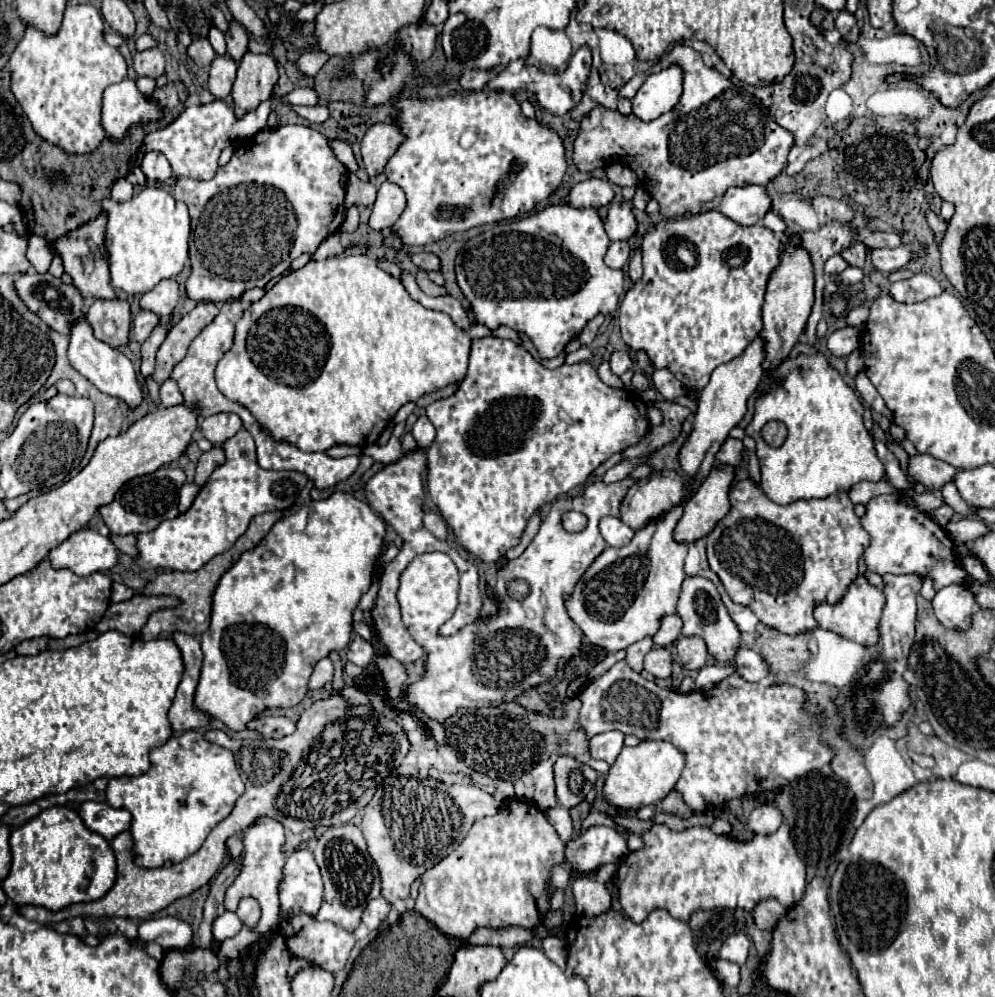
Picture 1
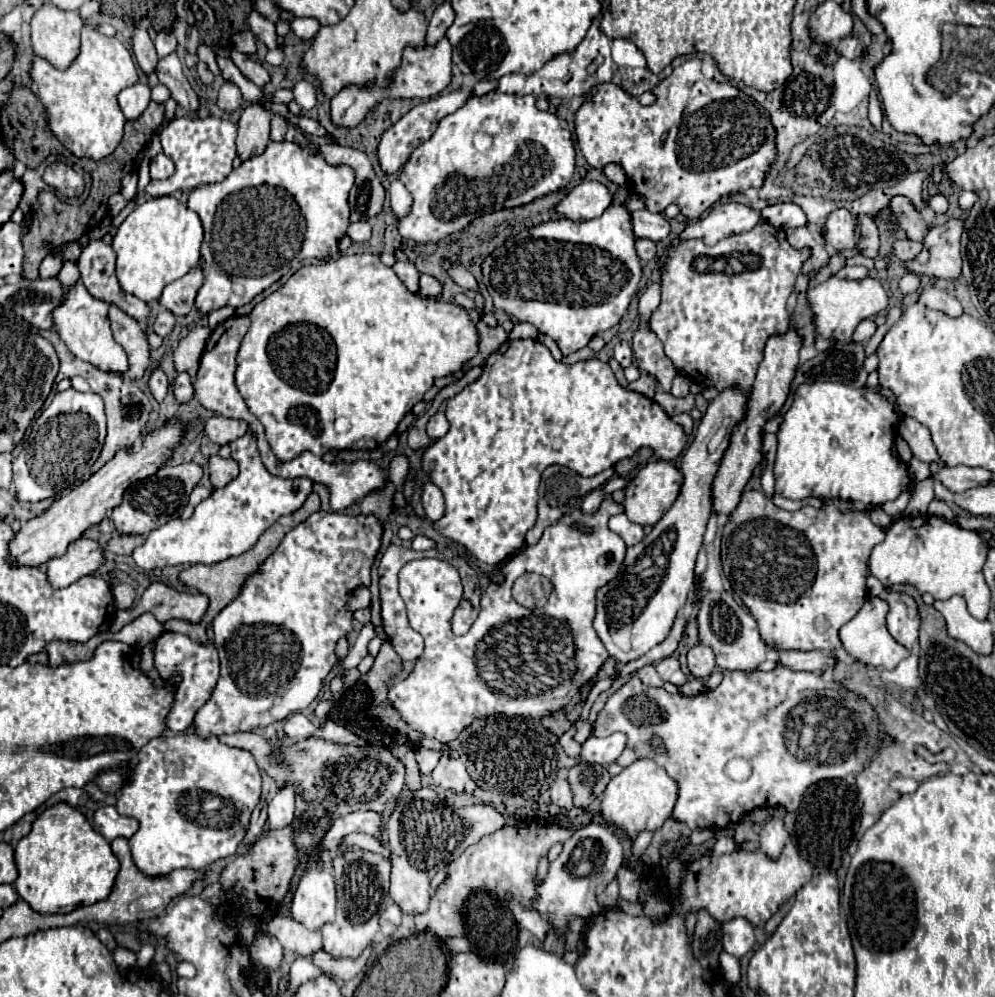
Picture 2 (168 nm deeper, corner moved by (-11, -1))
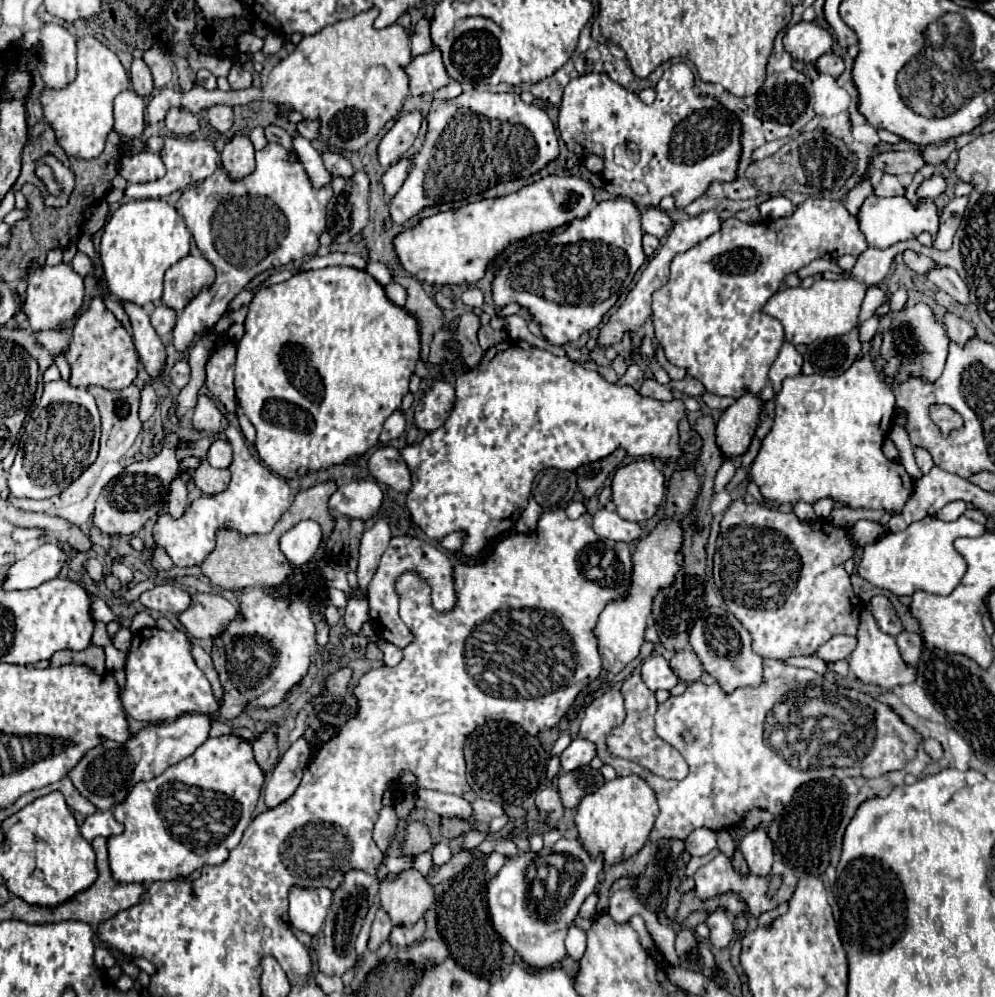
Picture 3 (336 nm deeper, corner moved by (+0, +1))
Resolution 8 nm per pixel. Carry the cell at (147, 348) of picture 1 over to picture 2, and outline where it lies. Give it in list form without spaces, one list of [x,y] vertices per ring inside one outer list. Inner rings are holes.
[[[155,368],[151,378],[149,378],[149,388],[151,388],[151,394],[155,396],[157,402],[161,402],[167,394],[167,388],[169,388],[169,382],[167,382],[167,376],[161,368]]]

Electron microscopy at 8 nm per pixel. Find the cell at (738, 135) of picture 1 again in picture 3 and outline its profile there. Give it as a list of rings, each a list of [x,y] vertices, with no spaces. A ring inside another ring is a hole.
[[[684,62],[672,64],[664,72],[656,86],[656,100],[652,104],[642,104],[638,94],[622,88],[604,72],[584,74],[570,80],[560,102],[558,130],[560,138],[576,156],[586,158],[596,154],[604,160],[600,176],[608,194],[630,198],[638,206],[658,206],[664,196],[674,196],[676,208],[684,208],[700,198],[714,180],[732,182],[736,178],[740,158],[740,122],[714,98],[696,94],[694,74]],[[620,146],[626,146],[626,166],[616,162],[616,150]]]

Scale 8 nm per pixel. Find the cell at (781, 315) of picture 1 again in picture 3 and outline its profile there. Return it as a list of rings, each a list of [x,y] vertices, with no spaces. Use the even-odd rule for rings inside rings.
[[[754,394],[740,396],[728,410],[724,410],[718,420],[716,436],[718,446],[722,448],[726,458],[740,456],[748,450],[750,440],[758,426],[758,416],[762,412],[762,402]]]

